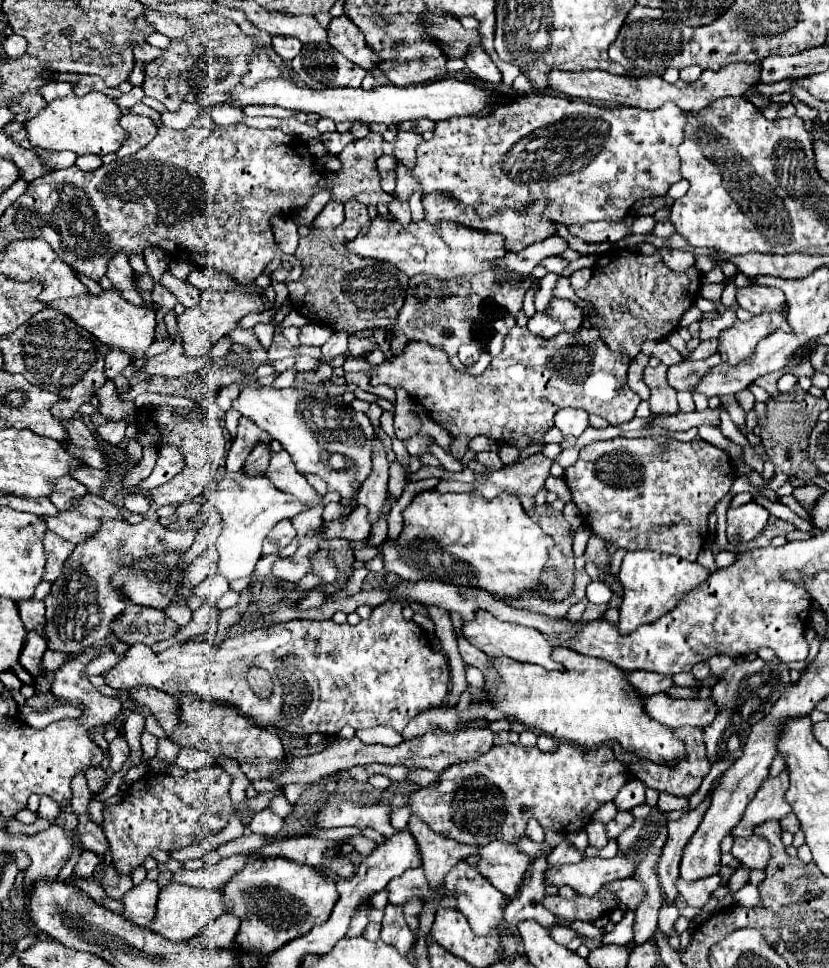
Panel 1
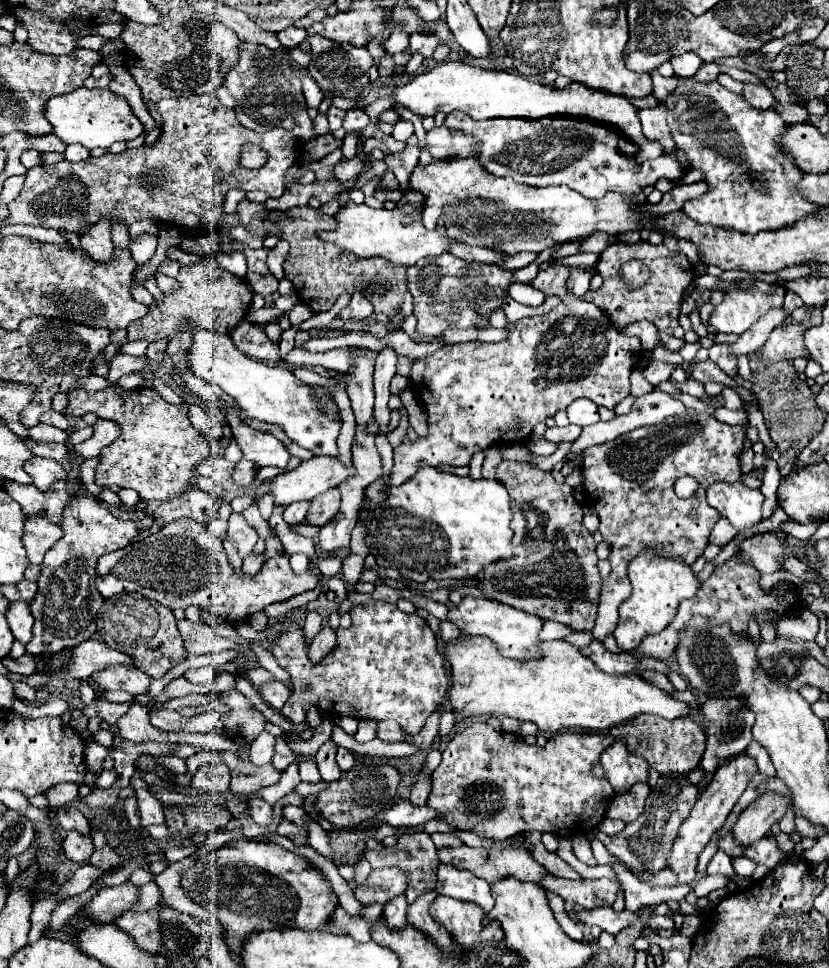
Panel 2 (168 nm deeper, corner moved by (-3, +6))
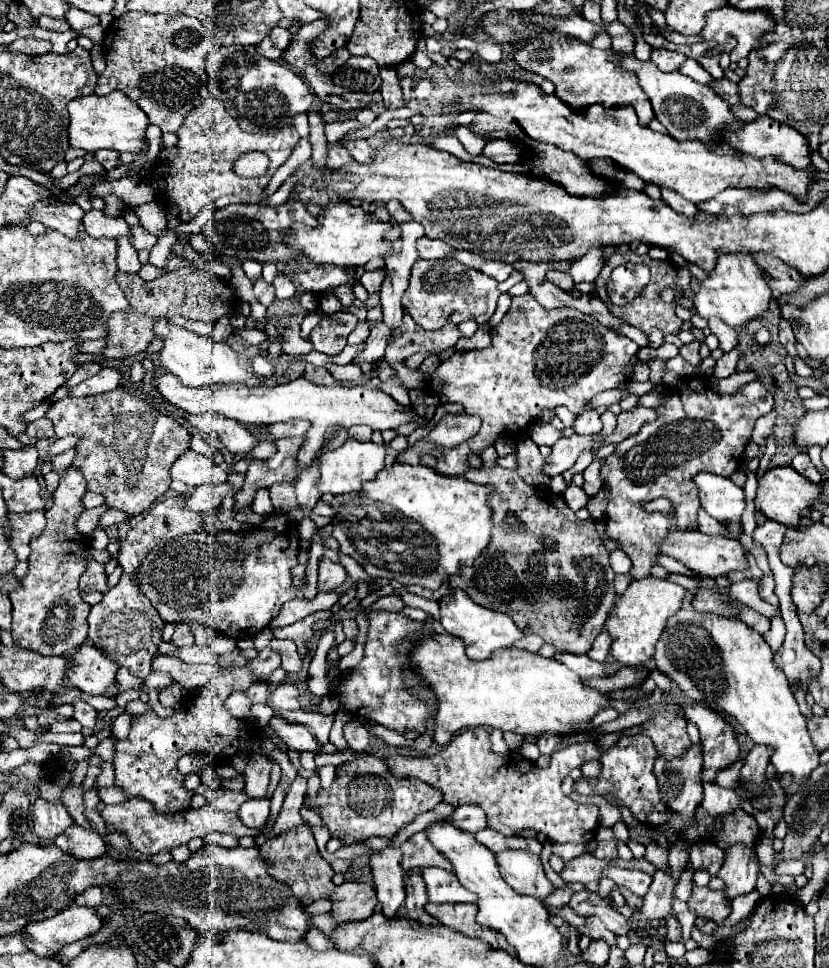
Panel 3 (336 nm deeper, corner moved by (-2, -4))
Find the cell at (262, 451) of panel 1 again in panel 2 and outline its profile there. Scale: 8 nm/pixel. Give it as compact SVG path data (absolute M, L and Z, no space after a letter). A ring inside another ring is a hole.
M242 458L242 460L234 466L234 476L232 476L232 480L234 480L238 486L248 486L254 478L256 478L254 464L252 464L252 462L246 462L246 460Z

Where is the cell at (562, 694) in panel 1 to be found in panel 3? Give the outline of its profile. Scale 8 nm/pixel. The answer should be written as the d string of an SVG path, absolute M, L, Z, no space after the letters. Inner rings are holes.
M433 634L425 636L411 654L411 662L421 674L421 678L433 686L439 698L439 710L435 714L435 744L447 746L453 734L461 728L473 726L493 726L503 732L515 732L521 736L537 736L537 734L571 734L571 732L587 732L595 714L609 708L609 696L589 688L583 680L571 672L565 664L545 658L541 654L525 652L519 648L497 650L493 658L487 660L471 660L465 654L465 644L451 634Z

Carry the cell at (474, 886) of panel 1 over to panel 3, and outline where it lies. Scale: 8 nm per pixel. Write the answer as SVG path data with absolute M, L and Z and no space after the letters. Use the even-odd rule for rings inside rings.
M423 868L423 880L427 884L429 902L449 904L477 904L477 894L469 892L453 874L441 868Z

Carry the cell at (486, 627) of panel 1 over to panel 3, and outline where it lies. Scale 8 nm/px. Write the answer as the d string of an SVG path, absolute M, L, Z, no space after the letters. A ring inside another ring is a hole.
M453 590L453 596L445 596L439 602L441 606L441 624L443 628L461 638L467 646L467 656L473 660L485 660L491 658L491 654L495 650L503 650L503 648L511 648L517 640L521 640L525 636L525 632L521 632L515 622L505 616L505 614L497 614L495 610L485 610L483 606L477 606L463 590Z

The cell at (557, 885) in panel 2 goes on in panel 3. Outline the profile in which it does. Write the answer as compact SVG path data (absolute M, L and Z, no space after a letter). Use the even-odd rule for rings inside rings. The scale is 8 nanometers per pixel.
M507 850L497 854L497 862L501 862L501 876L505 878L505 882L509 882L509 886L513 886L513 890L517 890L519 894L529 894L545 900L557 890L547 880L537 854Z

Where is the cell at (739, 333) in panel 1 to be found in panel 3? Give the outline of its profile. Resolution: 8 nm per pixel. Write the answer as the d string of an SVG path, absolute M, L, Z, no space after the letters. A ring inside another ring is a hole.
M725 254L725 258L717 262L717 270L713 270L713 274L701 282L701 290L693 298L693 304L697 316L719 316L727 326L739 328L747 326L751 320L757 320L767 310L771 296L771 288L755 262L749 262L749 258L729 258L729 254Z

